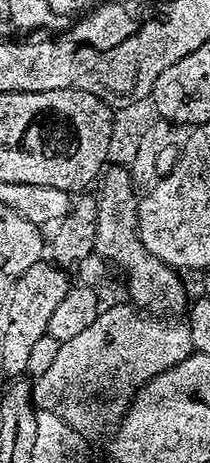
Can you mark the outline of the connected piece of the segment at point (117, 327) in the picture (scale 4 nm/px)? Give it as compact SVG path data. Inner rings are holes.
M123 302L105 306L94 325L62 343L54 365L38 379L42 407L83 433L111 432L142 387L166 369L186 361L194 351L191 327L153 317L131 302Z

